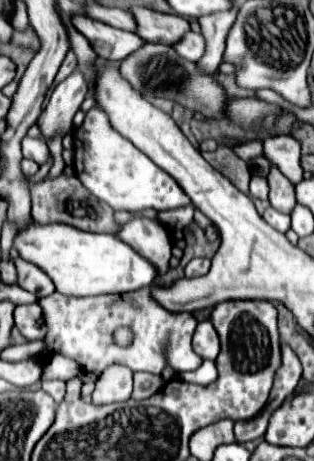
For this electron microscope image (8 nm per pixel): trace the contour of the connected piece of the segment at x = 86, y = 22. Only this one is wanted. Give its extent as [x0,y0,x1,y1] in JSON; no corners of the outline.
[72,16,146,60]

